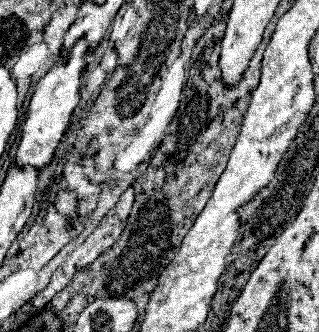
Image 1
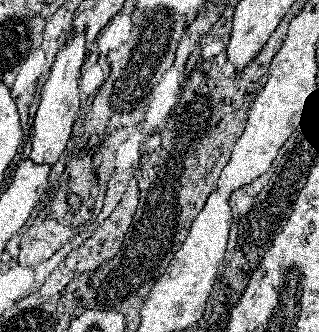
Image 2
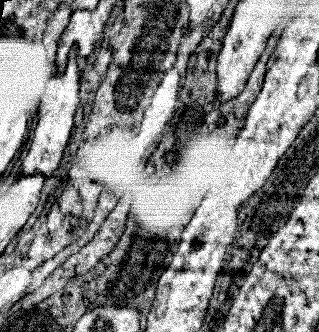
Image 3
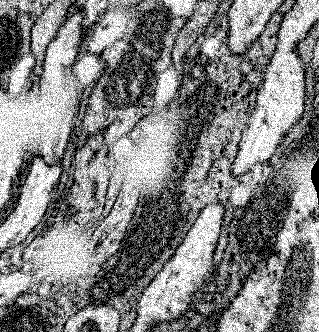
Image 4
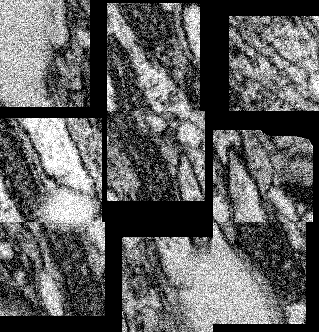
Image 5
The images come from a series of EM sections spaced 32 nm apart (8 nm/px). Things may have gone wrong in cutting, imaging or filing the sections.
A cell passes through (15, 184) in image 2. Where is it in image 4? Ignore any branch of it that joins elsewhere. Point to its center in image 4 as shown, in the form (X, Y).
(40, 187)

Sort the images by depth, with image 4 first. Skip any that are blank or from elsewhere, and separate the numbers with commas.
4, 5, 2, 1, 3

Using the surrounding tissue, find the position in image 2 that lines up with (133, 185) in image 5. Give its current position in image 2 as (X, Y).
(185, 202)

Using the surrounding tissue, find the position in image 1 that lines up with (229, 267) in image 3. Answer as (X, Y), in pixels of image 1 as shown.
(233, 268)

